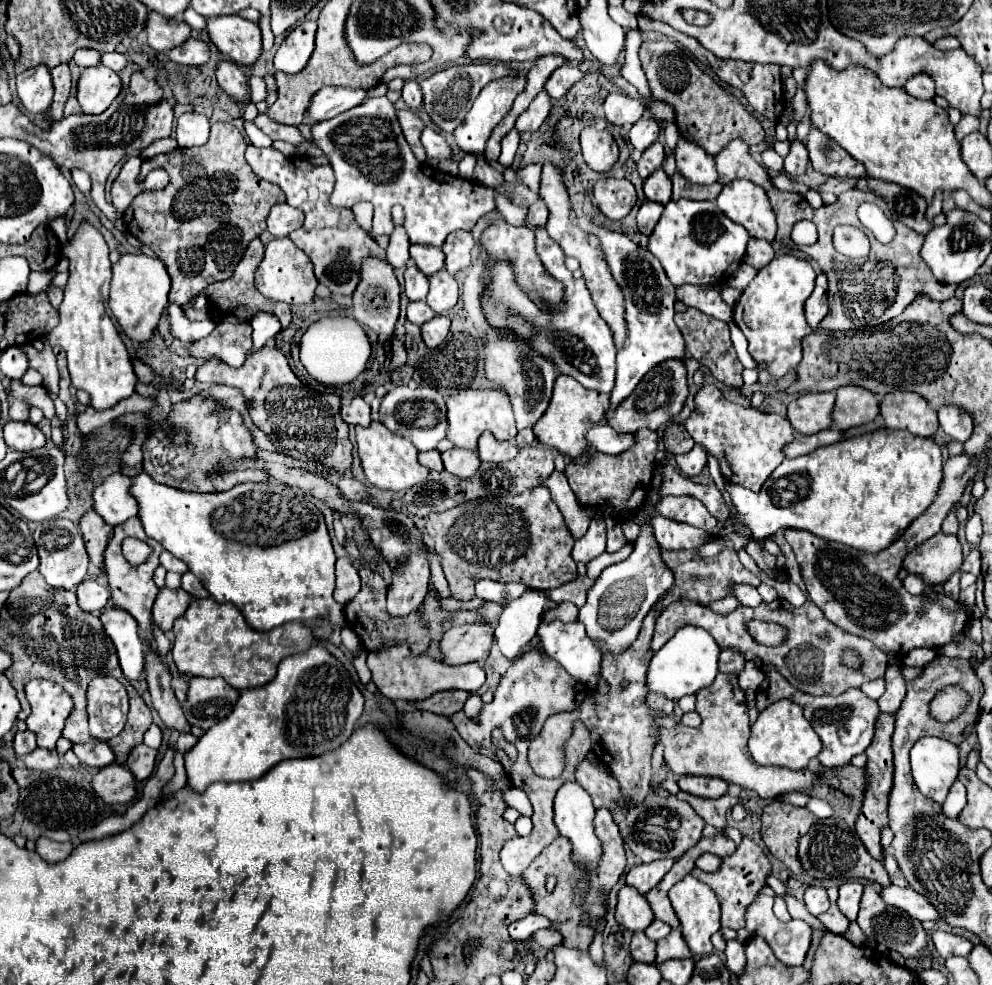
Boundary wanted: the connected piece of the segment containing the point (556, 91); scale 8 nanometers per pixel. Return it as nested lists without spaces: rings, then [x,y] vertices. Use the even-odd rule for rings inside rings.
[[[571,64],[561,66],[561,68],[557,68],[557,70],[547,78],[543,90],[551,96],[551,100],[559,100],[577,80],[581,80],[581,76],[583,76],[583,74],[579,72],[577,66],[571,66]]]

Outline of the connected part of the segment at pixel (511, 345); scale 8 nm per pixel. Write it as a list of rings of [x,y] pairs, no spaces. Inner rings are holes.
[[[487,330],[487,340],[489,344],[485,346],[485,372],[489,380],[495,380],[499,386],[505,388],[509,394],[509,400],[515,410],[515,420],[517,428],[531,428],[547,410],[551,392],[553,392],[553,382],[557,378],[555,368],[547,364],[541,356],[535,356],[531,348],[523,348],[521,340],[499,340],[491,330]]]

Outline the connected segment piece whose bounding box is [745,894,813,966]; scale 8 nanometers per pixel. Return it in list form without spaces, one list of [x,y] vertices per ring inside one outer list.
[[[759,894],[745,913],[745,928],[763,936],[775,956],[787,966],[801,966],[811,946],[811,926],[801,920],[779,922],[773,913],[774,897]]]

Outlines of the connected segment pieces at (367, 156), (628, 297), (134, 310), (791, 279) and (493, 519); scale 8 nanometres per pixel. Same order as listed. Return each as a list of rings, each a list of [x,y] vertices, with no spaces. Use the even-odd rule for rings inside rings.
[[[367,98],[359,106],[319,124],[313,124],[313,142],[325,152],[333,170],[335,170],[335,190],[331,194],[331,204],[335,206],[353,206],[355,202],[367,200],[373,204],[373,234],[391,234],[391,206],[401,204],[405,208],[405,230],[411,244],[431,244],[441,246],[449,232],[453,230],[471,230],[483,214],[495,210],[495,192],[473,180],[459,176],[449,176],[439,170],[433,170],[427,164],[419,164],[401,132],[395,106],[385,98]]]
[[[593,226],[593,234],[599,240],[599,246],[605,254],[609,270],[625,294],[625,320],[627,320],[627,340],[625,346],[617,352],[617,378],[611,392],[611,410],[615,410],[639,384],[639,380],[659,362],[667,358],[687,358],[683,336],[673,322],[673,304],[675,304],[675,286],[667,280],[663,266],[655,256],[637,246],[629,236],[621,232],[611,232],[601,226]]]
[[[123,254],[117,264],[113,264],[113,278],[111,278],[111,294],[109,294],[109,308],[117,322],[121,324],[123,332],[137,342],[145,342],[157,328],[165,308],[167,308],[167,294],[169,294],[169,274],[161,260],[149,258],[145,254]]]
[[[783,254],[759,270],[755,280],[743,290],[733,310],[733,320],[749,340],[749,352],[755,360],[765,360],[773,378],[785,376],[801,360],[801,338],[813,330],[803,316],[803,304],[815,286],[813,266],[797,256]]]
[[[537,486],[515,498],[497,498],[495,510],[489,502],[465,502],[447,512],[429,514],[425,530],[443,560],[453,598],[459,600],[473,598],[475,582],[481,578],[503,584],[521,582],[531,590],[551,590],[577,574],[571,560],[573,538],[547,486]]]

